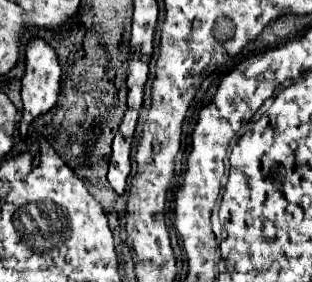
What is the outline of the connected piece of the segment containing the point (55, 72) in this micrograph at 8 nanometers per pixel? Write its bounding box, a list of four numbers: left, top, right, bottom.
[19,36,61,136]

